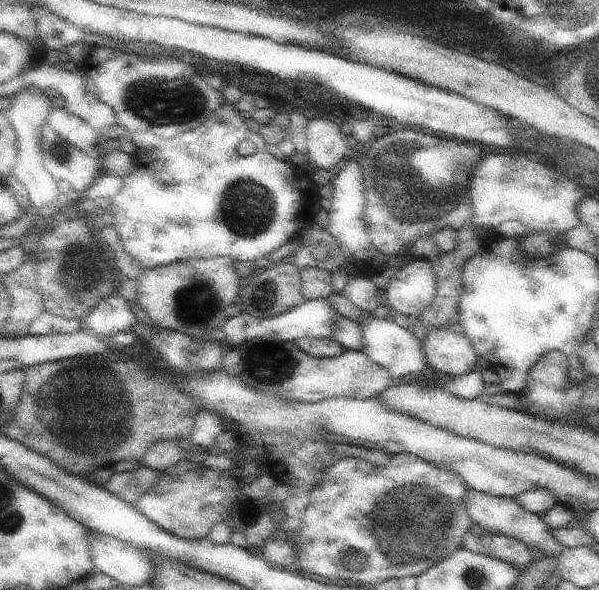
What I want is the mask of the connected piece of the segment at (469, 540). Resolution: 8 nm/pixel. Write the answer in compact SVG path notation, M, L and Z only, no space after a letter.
M476 528L470 529L464 536L463 547L477 554L506 560L523 571L532 560L531 549L523 541L509 535L479 531Z

